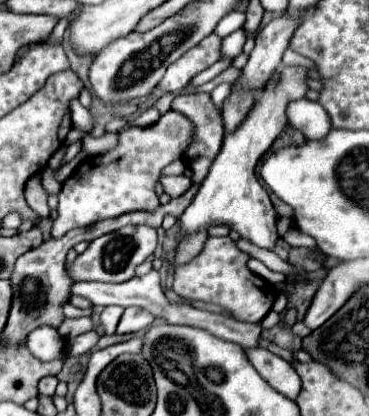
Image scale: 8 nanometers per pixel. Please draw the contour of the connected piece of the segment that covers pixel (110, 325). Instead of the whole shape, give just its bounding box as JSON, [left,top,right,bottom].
[100,305,124,335]

